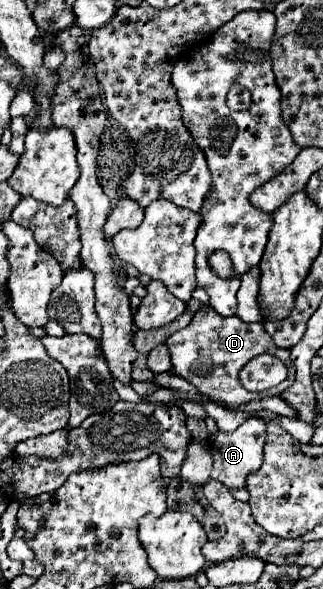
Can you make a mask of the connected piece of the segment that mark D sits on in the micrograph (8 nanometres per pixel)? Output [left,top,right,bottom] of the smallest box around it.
[165,307,295,411]

